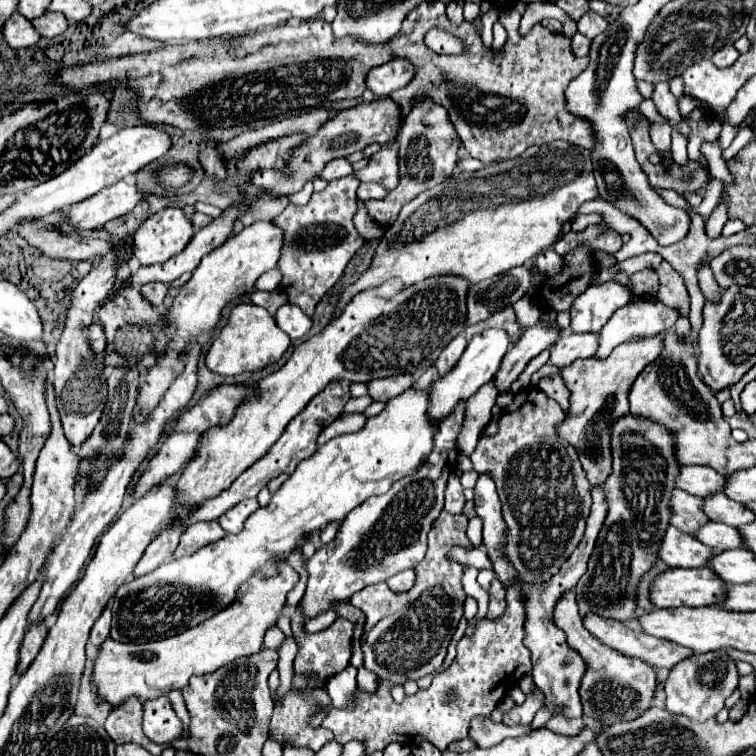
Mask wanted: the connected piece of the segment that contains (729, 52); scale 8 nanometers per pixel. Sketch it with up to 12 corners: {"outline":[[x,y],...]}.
{"outline":[[732,45],[720,49],[712,63],[726,69],[736,63],[738,53]]}

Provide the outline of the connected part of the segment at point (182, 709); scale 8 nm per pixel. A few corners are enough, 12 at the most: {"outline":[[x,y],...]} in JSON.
{"outline":[[172,691],[170,703],[184,725],[182,735],[188,737],[190,715],[180,691]]}

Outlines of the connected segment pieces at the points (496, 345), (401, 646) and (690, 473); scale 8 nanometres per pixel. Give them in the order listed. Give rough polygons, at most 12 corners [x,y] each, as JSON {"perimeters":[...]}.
{"perimeters":[[[504,329],[472,337],[458,365],[430,387],[430,417],[446,419],[494,377]],[[440,513],[408,593],[368,585],[364,667],[394,685],[438,671],[466,599],[468,517]],[[682,467],[678,487],[700,497],[724,493],[726,477],[710,467]]]}

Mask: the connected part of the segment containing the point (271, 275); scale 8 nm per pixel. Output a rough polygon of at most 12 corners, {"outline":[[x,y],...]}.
{"outline":[[278,269],[264,273],[256,289],[274,291],[282,283]]}

